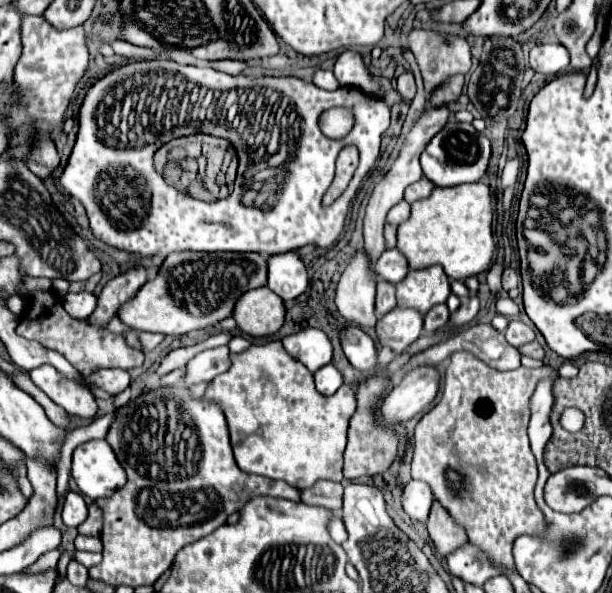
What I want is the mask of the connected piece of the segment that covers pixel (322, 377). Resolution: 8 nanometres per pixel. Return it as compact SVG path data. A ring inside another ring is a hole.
M329 363L329 365L321 367L315 373L315 385L317 385L317 391L319 393L331 395L331 393L335 393L343 385L343 375Z

